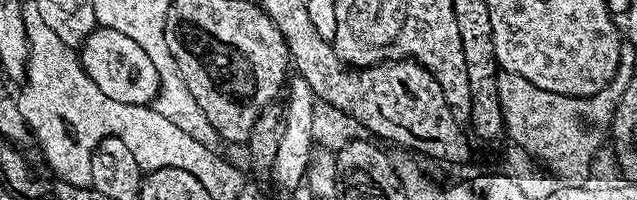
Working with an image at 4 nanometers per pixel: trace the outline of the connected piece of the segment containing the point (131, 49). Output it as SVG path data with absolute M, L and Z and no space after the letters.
M97 26L84 40L78 54L83 74L88 75L89 80L94 81L94 85L98 85L98 89L102 89L102 93L114 101L142 107L151 104L160 92L158 69L150 65L150 57L146 57L138 41L130 41L130 37L124 33Z

